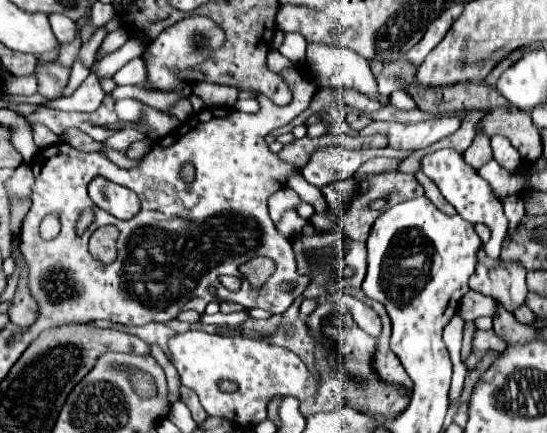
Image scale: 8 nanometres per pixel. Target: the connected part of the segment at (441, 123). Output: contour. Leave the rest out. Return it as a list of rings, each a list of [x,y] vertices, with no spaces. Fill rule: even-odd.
[[[441,115],[421,123],[391,123],[391,121],[371,121],[361,135],[385,135],[391,149],[425,149],[461,127],[461,119],[455,115]]]

